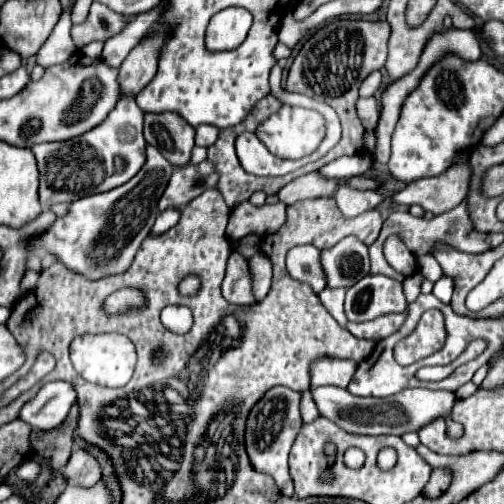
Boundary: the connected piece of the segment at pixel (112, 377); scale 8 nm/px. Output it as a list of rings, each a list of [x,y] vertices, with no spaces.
[[[96,334],[96,336],[80,336],[72,342],[72,364],[78,374],[82,374],[88,382],[106,386],[106,388],[120,388],[124,386],[134,372],[136,366],[136,350],[134,344],[120,334]]]

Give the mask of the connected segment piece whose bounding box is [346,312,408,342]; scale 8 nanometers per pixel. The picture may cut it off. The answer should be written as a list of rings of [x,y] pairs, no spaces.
[[[402,312],[402,314],[386,314],[386,316],[380,316],[378,320],[372,320],[372,322],[362,322],[362,324],[354,324],[350,322],[346,328],[358,336],[358,338],[366,338],[366,340],[382,340],[394,332],[400,330],[400,326],[406,322],[406,316],[408,312]]]

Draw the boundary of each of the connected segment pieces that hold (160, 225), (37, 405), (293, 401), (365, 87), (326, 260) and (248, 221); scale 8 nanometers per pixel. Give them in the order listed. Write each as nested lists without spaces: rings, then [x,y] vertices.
[[[164,212],[164,214],[160,214],[160,216],[156,218],[150,234],[162,234],[162,232],[170,230],[170,228],[178,222],[178,214],[180,214],[180,212]]]
[[[50,382],[40,388],[36,398],[32,398],[28,404],[24,404],[24,408],[20,410],[20,418],[26,420],[34,430],[52,430],[58,424],[62,424],[62,420],[68,416],[70,406],[74,402],[76,402],[76,390],[72,388],[70,382]]]
[[[276,386],[266,392],[266,396],[262,396],[262,400],[252,408],[246,422],[246,450],[250,462],[256,470],[264,470],[266,474],[270,474],[285,496],[294,494],[294,482],[288,472],[288,452],[300,432],[300,426],[300,392],[294,392],[286,386]]]
[[[372,72],[364,82],[362,82],[362,88],[360,88],[360,96],[362,98],[368,98],[368,96],[374,96],[382,86],[382,74],[380,72]]]
[[[346,236],[334,248],[322,250],[322,268],[328,278],[328,288],[350,288],[370,274],[368,246],[356,236]]]
[[[248,200],[232,208],[230,222],[226,228],[226,236],[230,240],[240,240],[248,234],[268,236],[278,232],[286,222],[286,204],[264,204],[264,206],[252,206]]]

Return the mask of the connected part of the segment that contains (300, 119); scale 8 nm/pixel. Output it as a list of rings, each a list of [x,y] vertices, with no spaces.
[[[282,106],[278,114],[272,114],[266,122],[260,124],[260,128],[256,130],[256,136],[262,140],[262,144],[266,144],[266,148],[280,156],[280,158],[302,158],[312,154],[318,144],[324,138],[324,120],[318,112],[314,110],[306,110],[306,108],[294,108],[294,106]]]

